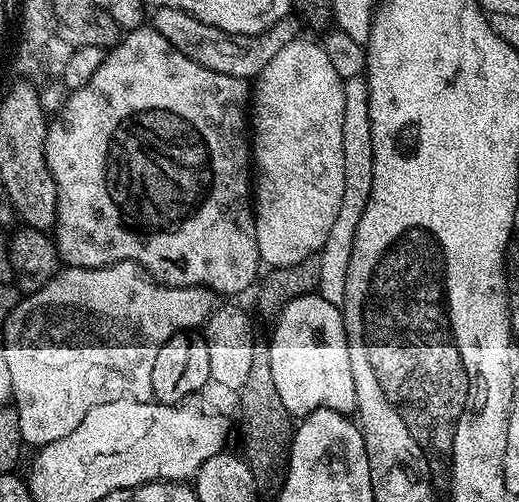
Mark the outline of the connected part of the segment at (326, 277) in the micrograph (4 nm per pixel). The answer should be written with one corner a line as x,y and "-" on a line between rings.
352,92
345,99
341,151
345,155
345,195
341,195
341,211
337,211
337,219
329,231
329,239
325,239
323,248
317,254
319,259
318,296
324,297
326,301
337,306
342,306
345,299
345,279
349,271
353,239
357,235
357,223
361,223
361,215
369,203
369,191
373,187
373,135
366,92

